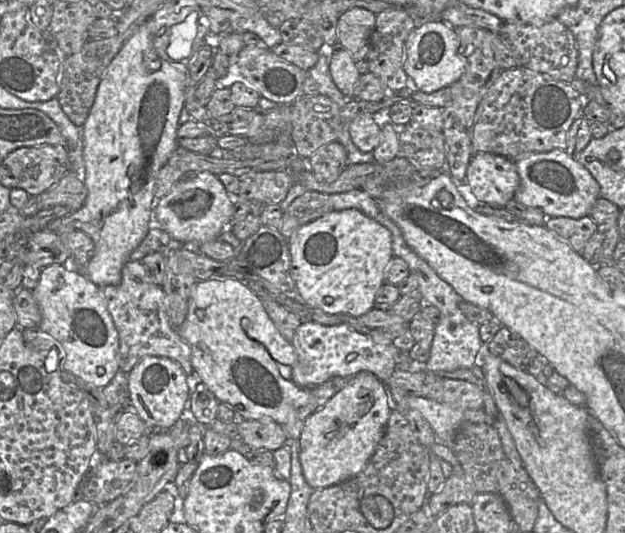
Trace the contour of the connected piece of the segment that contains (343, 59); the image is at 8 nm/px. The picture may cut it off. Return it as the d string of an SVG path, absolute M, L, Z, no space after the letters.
M337 47L329 66L333 82L340 92L348 98L355 98L355 88L360 76L355 62L346 49Z

